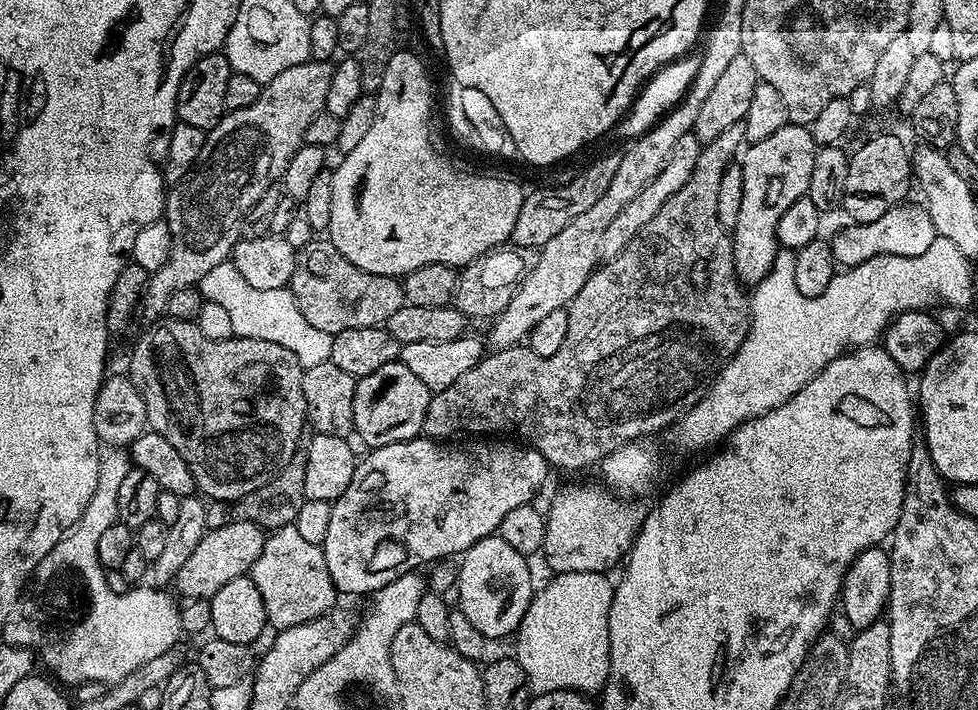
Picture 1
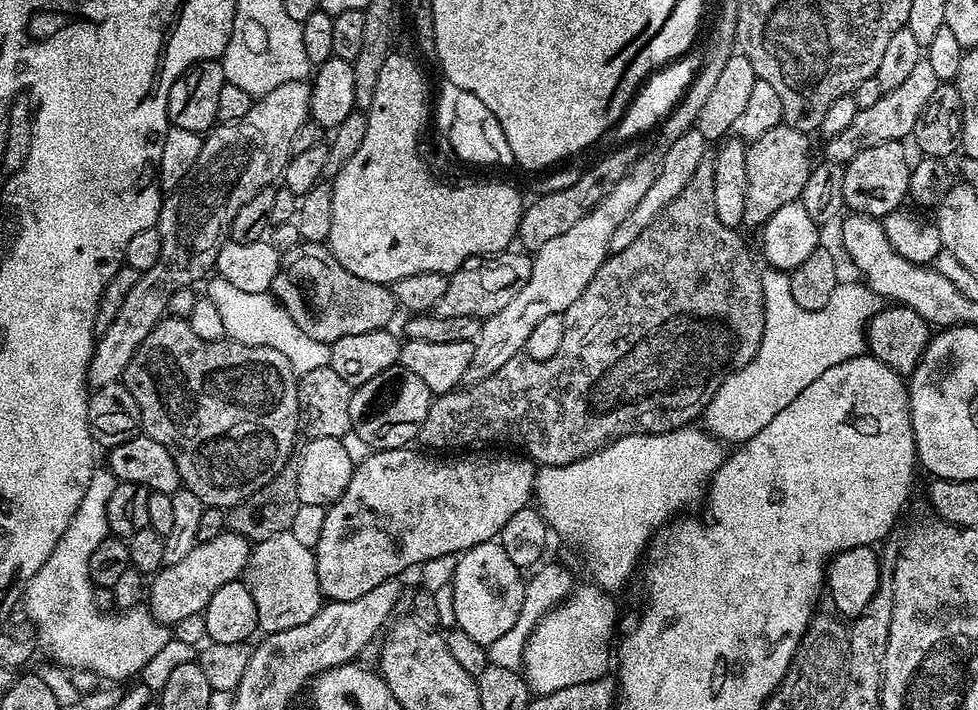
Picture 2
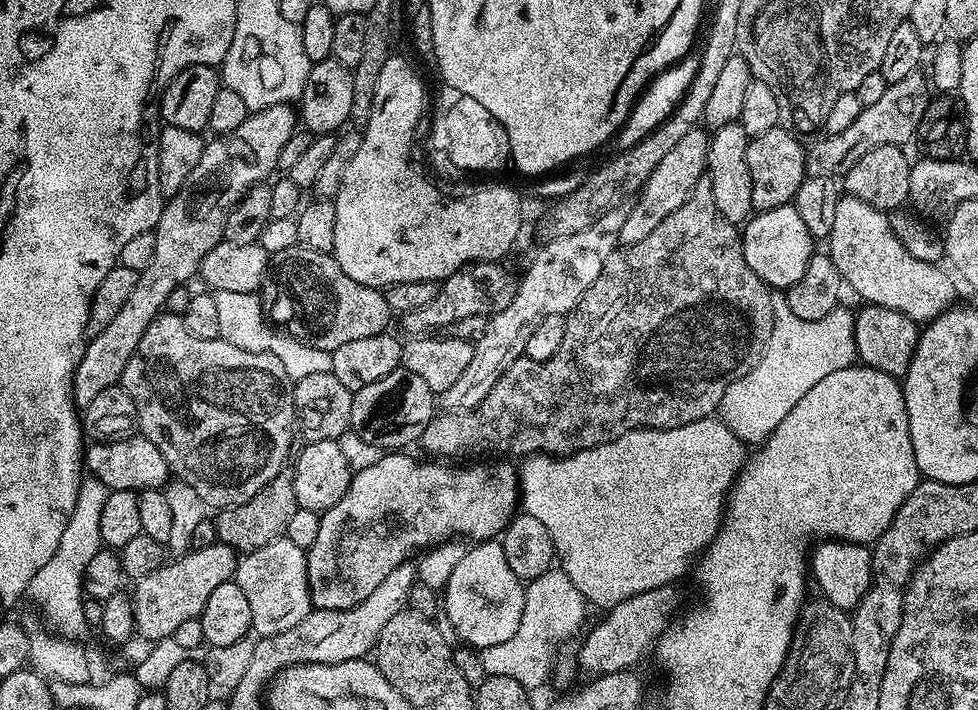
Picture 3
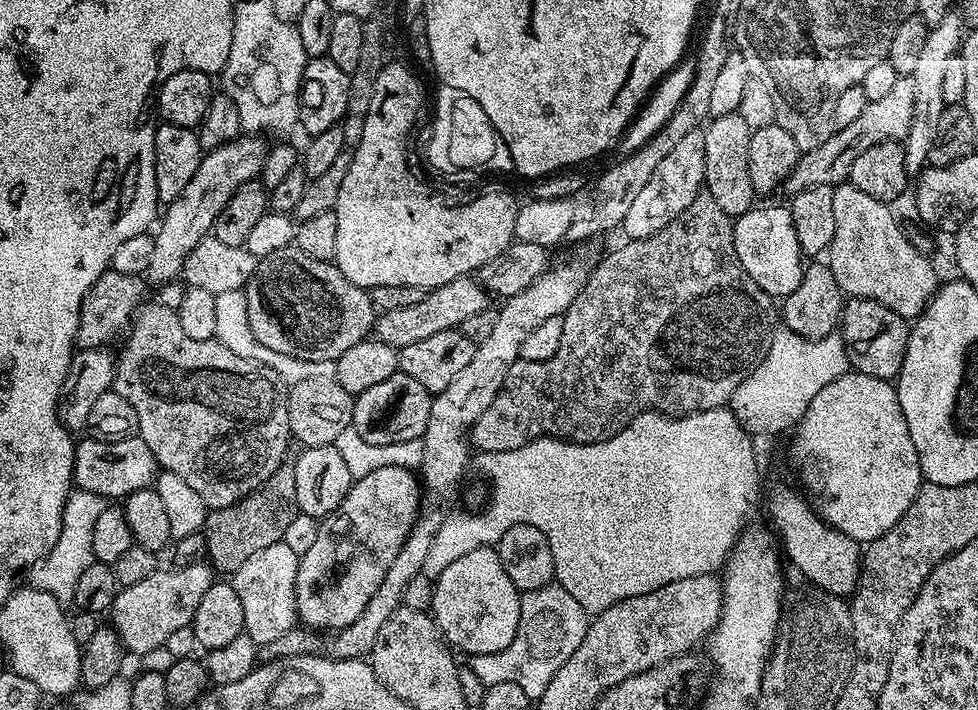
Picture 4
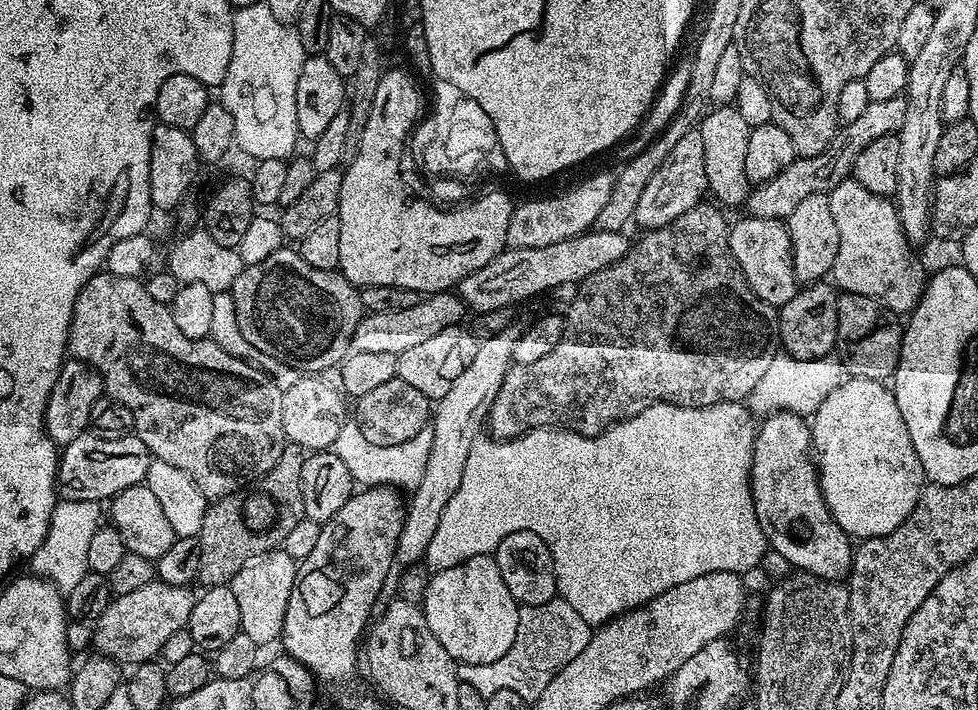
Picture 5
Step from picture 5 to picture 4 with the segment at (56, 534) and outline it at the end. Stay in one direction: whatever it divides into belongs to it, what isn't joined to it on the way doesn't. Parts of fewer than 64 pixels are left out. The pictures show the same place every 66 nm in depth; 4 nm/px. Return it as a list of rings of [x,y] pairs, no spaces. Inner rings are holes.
[[[73,490],[68,494],[68,501],[62,510],[62,528],[58,540],[36,565],[26,573],[27,583],[38,590],[48,591],[61,602],[71,601],[74,586],[78,586],[78,578],[90,566],[92,559],[92,539],[94,538],[94,522],[98,522],[98,514],[106,507],[105,497]]]

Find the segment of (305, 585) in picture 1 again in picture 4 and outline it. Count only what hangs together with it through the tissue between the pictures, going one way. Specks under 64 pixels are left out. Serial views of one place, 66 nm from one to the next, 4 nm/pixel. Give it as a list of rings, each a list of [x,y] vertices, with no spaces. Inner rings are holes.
[[[281,542],[266,546],[266,550],[258,550],[258,554],[250,554],[250,558],[231,573],[232,589],[238,594],[238,602],[242,602],[244,632],[256,645],[270,644],[283,632],[297,627],[296,579],[299,565],[300,557]]]

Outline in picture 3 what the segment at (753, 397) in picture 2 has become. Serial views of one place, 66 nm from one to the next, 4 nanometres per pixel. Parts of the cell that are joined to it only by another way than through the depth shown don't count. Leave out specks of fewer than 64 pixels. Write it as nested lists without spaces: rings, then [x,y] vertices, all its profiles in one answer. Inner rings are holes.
[[[773,295],[774,326],[770,330],[770,342],[766,342],[766,350],[750,374],[742,374],[742,378],[734,381],[726,394],[722,394],[718,409],[718,416],[738,439],[751,446],[763,444],[782,418],[794,410],[798,398],[802,398],[806,390],[822,382],[826,374],[834,374],[834,370],[857,363],[854,346],[856,318],[853,309],[844,307],[837,306],[821,320],[803,320],[790,310],[783,295]]]

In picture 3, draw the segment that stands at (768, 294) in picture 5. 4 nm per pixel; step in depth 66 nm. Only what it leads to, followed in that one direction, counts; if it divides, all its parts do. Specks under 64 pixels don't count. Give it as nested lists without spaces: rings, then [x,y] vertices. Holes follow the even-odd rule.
[[[795,203],[757,211],[743,225],[741,240],[747,265],[764,284],[774,290],[786,290],[798,282],[806,270],[806,262],[816,250],[815,239],[807,229],[806,222],[799,217]]]

